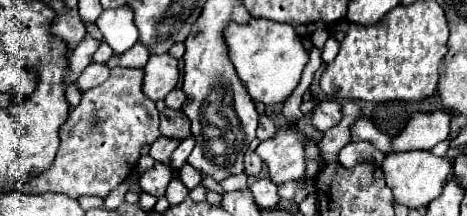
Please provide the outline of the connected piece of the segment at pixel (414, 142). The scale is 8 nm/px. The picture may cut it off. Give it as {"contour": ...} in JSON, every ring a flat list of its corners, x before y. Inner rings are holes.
{"contour":[[437,110,431,114,413,114,401,134,391,140,393,152,431,150,437,142,449,136,449,114]]}

